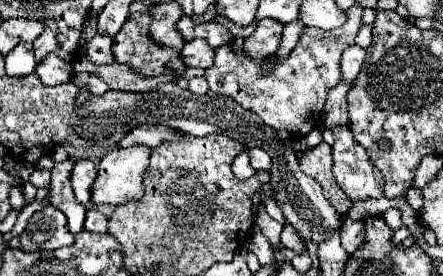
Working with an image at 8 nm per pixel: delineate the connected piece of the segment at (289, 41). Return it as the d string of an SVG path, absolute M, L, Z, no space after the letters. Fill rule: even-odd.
M301 20L289 22L289 24L283 28L283 40L281 40L281 46L279 46L279 50L275 52L277 58L289 54L289 50L291 50L291 48L295 46L295 42L299 40L299 34L303 32L303 28L305 28L305 24L303 24Z

